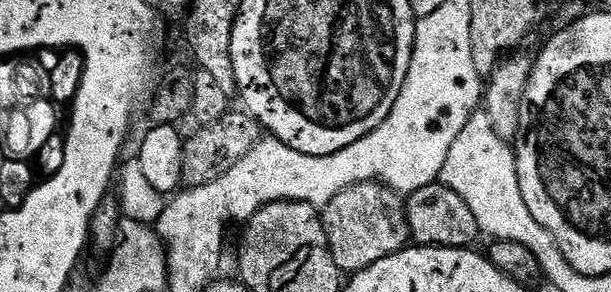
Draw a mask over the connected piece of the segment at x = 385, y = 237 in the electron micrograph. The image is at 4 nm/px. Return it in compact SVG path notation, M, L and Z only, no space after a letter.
M381 181L357 183L322 206L321 216L329 247L339 272L354 275L394 253L408 248L411 232L404 198Z

